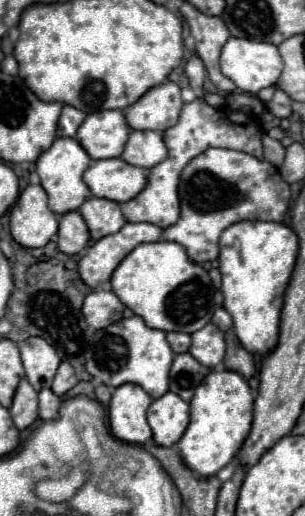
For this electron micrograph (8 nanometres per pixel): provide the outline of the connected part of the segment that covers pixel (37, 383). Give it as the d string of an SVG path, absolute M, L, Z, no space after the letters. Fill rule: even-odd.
M29 337L21 345L21 359L23 359L27 379L35 391L51 387L55 371L61 363L53 345L49 345L41 337Z

